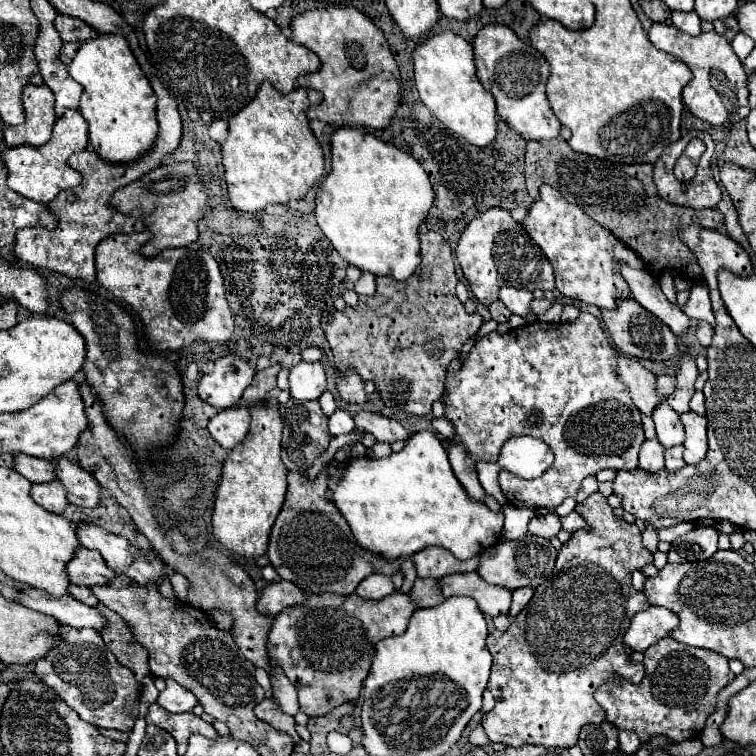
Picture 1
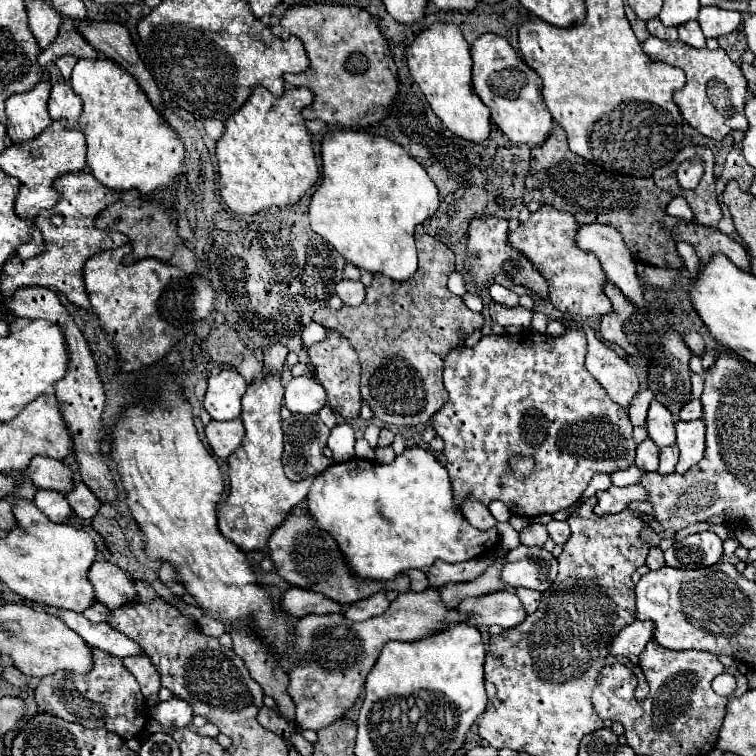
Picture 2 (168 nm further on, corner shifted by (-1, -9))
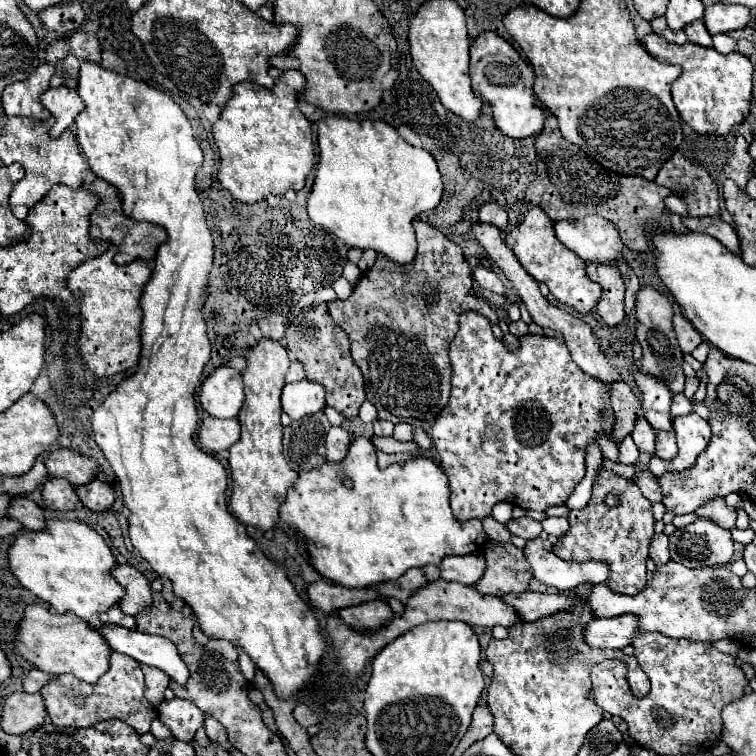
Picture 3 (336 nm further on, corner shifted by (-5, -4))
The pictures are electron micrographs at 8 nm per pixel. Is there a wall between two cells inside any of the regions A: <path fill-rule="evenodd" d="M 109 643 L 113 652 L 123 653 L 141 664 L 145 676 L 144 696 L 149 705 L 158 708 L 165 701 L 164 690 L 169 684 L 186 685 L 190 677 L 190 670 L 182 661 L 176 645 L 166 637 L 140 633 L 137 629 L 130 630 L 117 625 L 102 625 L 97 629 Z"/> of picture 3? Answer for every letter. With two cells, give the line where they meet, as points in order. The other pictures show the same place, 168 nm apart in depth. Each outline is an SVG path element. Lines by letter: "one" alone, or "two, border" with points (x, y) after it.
A: two, border (141, 665), (148, 664), (159, 668), (172, 682)

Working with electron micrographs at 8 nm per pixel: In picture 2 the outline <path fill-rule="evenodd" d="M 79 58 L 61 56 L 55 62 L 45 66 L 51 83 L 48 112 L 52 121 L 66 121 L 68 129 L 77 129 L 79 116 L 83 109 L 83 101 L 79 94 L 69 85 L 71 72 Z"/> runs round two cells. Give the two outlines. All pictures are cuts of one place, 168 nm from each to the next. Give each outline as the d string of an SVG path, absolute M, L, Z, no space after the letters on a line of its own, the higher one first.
M66 55L61 56L55 61L57 70L61 72L61 78L64 78L64 81L67 83L70 82L71 72L77 64L78 59L79 58L76 58L76 56Z
M49 62L45 66L51 83L48 112L52 121L66 121L68 129L77 129L79 116L83 109L83 101L79 94L74 92L69 83L61 78L60 70L57 70L55 62Z

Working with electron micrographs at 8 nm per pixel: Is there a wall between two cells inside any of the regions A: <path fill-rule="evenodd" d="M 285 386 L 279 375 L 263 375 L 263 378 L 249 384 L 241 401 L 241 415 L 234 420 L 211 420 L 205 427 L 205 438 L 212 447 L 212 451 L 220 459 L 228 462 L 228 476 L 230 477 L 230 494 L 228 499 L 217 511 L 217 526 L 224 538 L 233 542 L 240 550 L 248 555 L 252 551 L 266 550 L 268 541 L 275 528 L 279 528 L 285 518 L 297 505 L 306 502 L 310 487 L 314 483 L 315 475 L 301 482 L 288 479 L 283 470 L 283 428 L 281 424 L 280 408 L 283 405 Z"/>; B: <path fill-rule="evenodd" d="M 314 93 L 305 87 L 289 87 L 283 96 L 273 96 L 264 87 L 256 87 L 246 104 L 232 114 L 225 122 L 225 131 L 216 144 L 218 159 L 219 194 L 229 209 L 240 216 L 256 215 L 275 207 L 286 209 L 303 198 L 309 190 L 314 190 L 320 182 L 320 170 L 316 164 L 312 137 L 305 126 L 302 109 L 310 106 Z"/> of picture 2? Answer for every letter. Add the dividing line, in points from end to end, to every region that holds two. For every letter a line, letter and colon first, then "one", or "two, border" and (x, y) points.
A: two, border (239, 417), (243, 423), (244, 434), (239, 446), (227, 459)
B: one

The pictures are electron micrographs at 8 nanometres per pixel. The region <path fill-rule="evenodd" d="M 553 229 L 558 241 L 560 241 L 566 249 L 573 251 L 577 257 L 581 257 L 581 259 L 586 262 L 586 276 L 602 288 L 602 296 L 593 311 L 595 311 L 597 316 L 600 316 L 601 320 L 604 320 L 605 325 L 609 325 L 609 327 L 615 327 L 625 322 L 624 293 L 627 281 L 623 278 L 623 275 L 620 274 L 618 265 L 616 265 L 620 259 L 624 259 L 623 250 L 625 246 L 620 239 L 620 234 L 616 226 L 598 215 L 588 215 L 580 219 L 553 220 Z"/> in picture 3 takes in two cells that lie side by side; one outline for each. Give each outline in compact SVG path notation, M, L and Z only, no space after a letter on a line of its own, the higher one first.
M598 215L553 220L556 238L584 262L614 262L623 258L625 246L615 225Z
M587 261L586 276L602 288L602 296L593 311L604 320L605 325L615 327L625 322L625 286L626 280L614 262Z

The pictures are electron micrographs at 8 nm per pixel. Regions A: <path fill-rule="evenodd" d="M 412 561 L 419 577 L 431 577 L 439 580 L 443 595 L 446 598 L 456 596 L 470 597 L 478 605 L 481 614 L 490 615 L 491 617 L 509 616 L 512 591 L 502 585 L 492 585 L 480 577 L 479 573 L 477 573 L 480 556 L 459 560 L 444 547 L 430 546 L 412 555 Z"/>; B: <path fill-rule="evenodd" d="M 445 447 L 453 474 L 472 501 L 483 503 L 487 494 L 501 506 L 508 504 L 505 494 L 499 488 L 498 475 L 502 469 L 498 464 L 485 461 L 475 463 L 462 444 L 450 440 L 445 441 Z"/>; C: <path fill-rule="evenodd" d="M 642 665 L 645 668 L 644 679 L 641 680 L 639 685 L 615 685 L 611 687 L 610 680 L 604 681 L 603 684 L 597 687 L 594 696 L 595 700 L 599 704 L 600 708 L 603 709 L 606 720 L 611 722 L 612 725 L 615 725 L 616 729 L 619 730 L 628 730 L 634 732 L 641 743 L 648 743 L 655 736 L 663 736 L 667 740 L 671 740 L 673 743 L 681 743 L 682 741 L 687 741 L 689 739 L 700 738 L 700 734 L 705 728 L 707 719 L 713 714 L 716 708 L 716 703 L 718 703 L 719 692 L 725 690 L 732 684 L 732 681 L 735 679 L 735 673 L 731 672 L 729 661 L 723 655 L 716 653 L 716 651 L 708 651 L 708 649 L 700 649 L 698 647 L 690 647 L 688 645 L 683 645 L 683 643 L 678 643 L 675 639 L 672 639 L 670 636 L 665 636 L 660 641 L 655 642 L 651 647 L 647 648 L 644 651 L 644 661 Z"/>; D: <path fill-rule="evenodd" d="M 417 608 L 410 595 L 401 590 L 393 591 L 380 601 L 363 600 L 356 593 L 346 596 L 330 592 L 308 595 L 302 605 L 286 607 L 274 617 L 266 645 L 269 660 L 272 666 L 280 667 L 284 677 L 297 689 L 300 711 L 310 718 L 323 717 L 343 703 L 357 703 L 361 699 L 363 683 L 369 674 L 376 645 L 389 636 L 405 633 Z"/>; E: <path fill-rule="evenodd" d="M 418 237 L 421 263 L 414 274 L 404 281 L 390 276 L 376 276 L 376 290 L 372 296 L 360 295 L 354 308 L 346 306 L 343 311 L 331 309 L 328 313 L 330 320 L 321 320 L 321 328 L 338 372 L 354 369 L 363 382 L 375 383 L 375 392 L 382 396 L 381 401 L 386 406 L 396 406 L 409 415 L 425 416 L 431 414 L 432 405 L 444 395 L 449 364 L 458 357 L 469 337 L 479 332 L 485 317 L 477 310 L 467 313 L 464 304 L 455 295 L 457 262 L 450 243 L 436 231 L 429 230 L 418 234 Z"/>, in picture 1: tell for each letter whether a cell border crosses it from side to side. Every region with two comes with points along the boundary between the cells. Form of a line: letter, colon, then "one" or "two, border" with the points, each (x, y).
A: two, border (476, 572), (457, 572), (446, 574), (437, 579)
B: two, border (475, 463), (478, 481), (486, 493)
C: one
D: one
E: one

